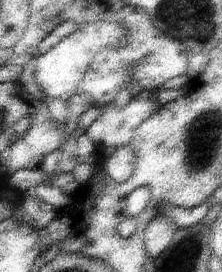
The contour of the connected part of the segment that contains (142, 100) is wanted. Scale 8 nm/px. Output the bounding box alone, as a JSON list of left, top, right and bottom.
[87,90,157,146]

